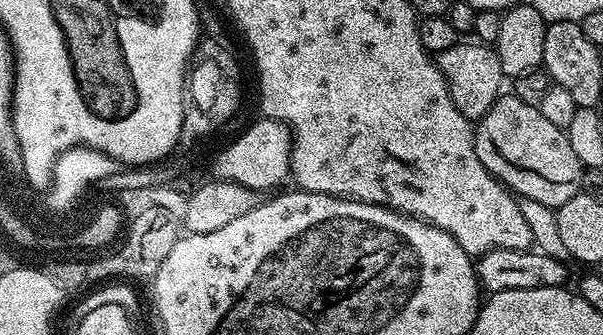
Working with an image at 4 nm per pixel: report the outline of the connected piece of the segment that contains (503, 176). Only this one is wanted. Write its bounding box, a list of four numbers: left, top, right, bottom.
[475,93,585,209]

